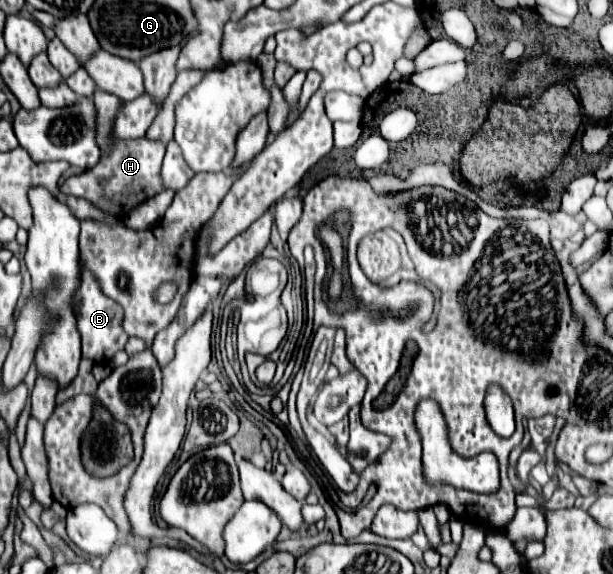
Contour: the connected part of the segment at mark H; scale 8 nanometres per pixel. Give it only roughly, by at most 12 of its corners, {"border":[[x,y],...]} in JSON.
{"border":[[93,95],[101,161],[61,185],[119,215],[163,191],[163,147],[111,143],[121,99]]}

